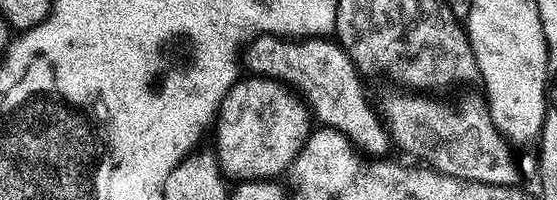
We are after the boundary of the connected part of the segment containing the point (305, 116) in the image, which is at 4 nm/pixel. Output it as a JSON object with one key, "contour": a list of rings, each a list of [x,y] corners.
{"contour":[[[254,75],[246,78],[227,90],[216,110],[217,163],[222,174],[237,177],[233,179],[273,179],[292,166],[311,132],[311,113],[281,82]]]}

